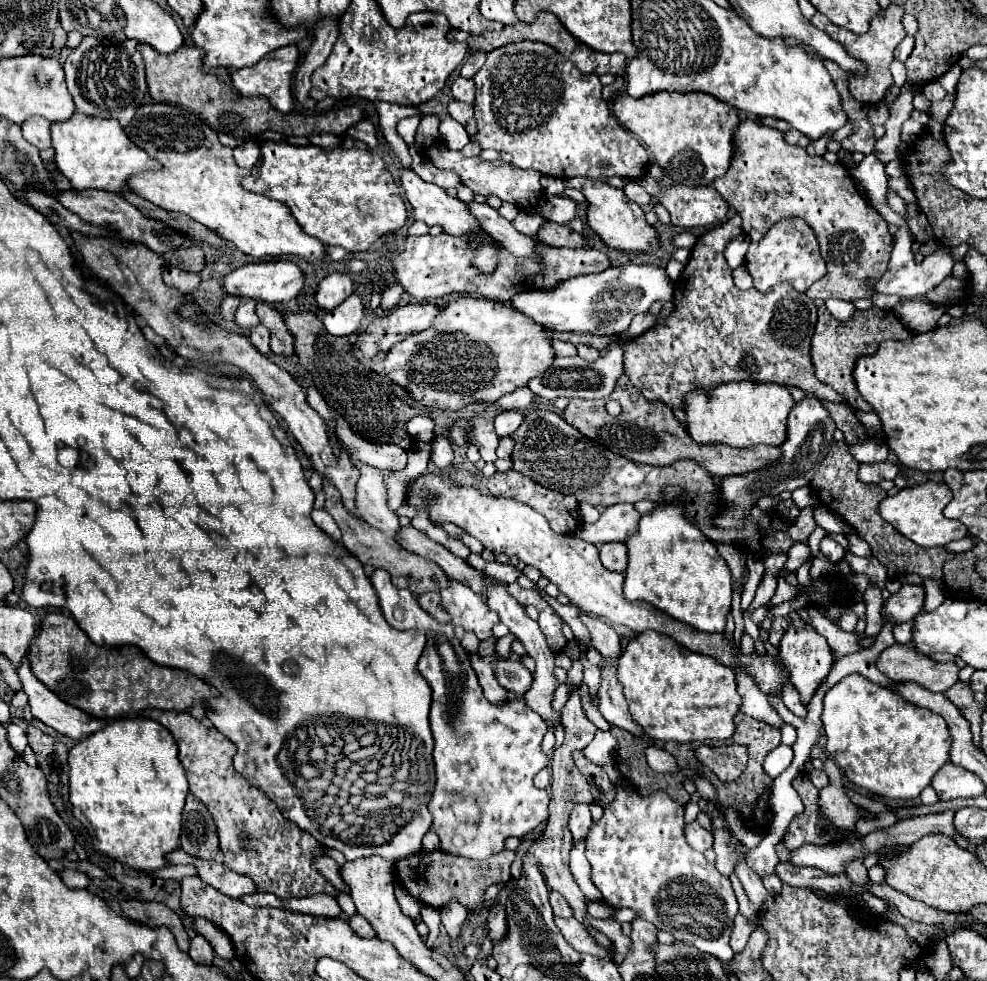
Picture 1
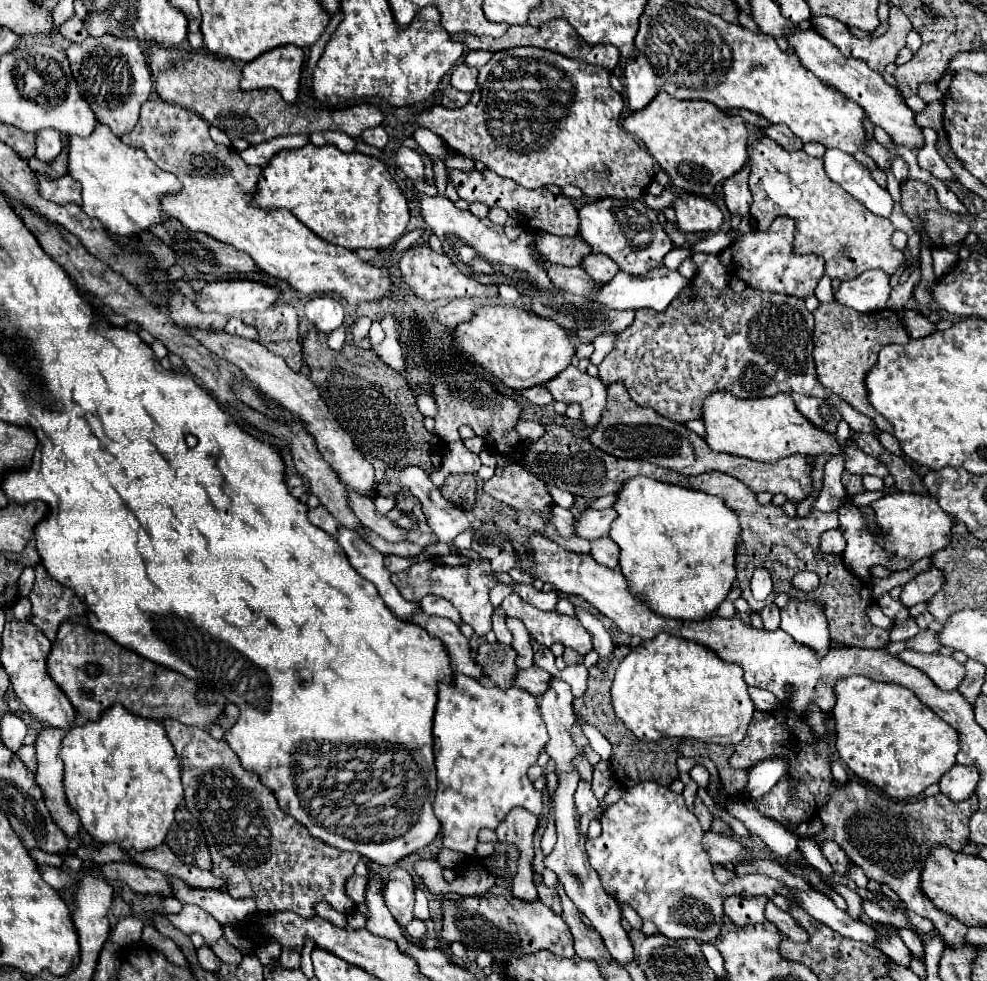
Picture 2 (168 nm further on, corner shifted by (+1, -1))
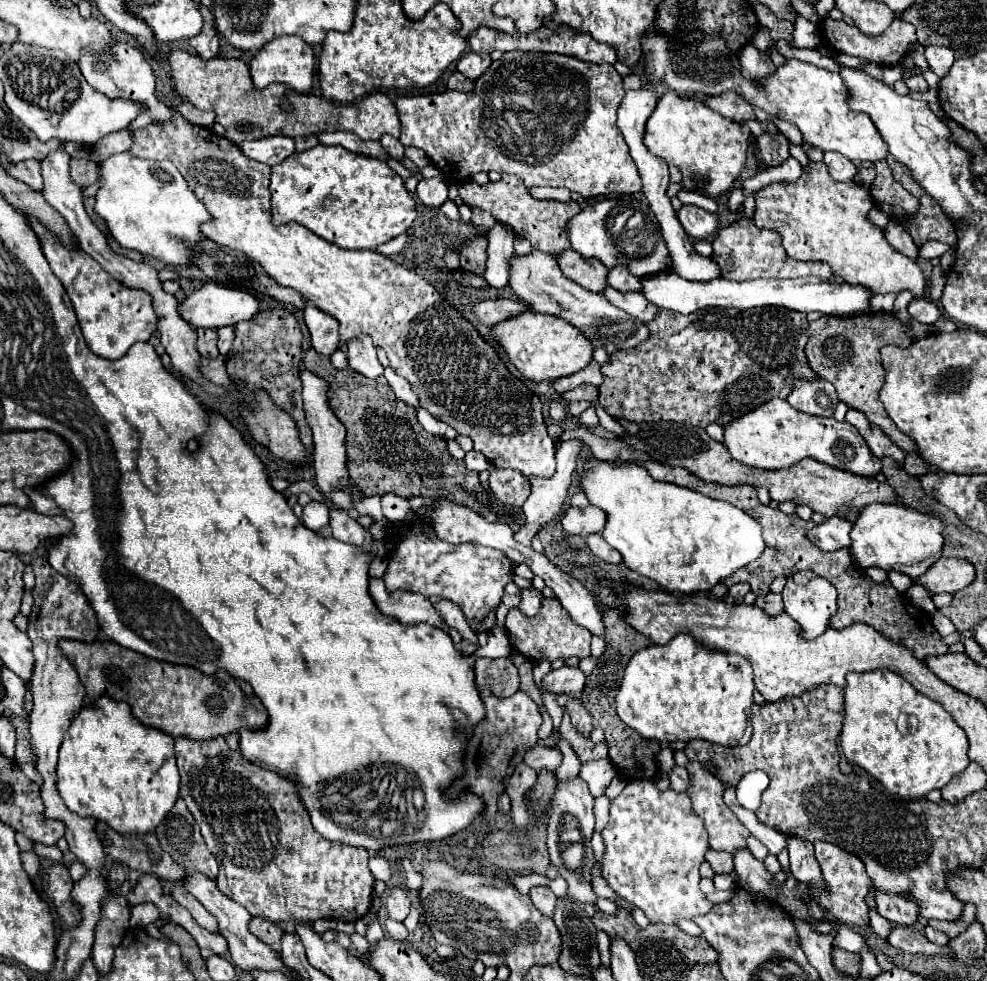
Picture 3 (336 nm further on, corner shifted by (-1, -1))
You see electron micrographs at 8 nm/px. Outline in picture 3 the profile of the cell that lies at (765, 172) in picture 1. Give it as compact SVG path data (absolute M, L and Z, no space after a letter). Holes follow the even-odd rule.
M809 161L809 165L803 169L801 177L795 183L779 181L779 183L771 183L757 191L757 207L755 207L753 223L759 229L773 229L773 231L781 233L783 247L791 259L825 261L833 269L833 275L843 277L843 281L847 281L847 283L867 285L869 289L873 289L873 293L899 293L901 289L909 289L915 295L915 299L921 297L925 291L923 271L919 269L919 265L913 259L895 251L887 243L883 229L869 221L867 215L873 207L875 207L875 203L873 203L873 197L869 195L869 189L865 189L853 181L837 183L827 173L825 163Z

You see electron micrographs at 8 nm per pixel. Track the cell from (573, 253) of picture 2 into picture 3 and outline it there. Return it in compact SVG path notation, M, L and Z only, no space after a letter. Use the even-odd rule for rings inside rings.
M575 249L561 251L557 255L557 263L565 277L579 283L589 291L601 291L605 287L607 267L597 259L583 259Z

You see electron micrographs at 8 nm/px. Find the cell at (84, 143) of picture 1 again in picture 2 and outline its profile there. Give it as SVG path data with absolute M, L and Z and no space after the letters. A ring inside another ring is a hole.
M99 125L89 137L69 137L69 173L83 187L81 209L107 227L109 233L133 239L141 231L149 231L151 225L167 221L161 209L161 199L177 195L181 181L163 169L159 169L141 149L125 145L107 125Z

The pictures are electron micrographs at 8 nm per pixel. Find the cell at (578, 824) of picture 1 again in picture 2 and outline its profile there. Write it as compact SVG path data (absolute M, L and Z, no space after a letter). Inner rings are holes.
M581 779L579 787L577 787L577 793L575 793L575 809L577 809L577 813L583 815L585 811L593 811L597 805L599 805L599 801L591 791L591 783Z

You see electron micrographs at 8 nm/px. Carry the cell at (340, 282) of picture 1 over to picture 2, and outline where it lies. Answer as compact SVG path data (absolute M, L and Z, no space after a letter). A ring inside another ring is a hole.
M321 295L321 297L307 301L305 315L315 325L315 329L329 335L343 323L345 311L343 311L343 303L339 299L329 297L329 295Z

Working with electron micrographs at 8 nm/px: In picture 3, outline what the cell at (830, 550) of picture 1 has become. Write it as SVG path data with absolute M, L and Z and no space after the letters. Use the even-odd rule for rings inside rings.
M829 517L825 523L815 525L811 529L811 533L807 533L807 537L821 549L821 551L837 551L843 547L851 545L849 539L849 531L851 531L851 523L839 517Z

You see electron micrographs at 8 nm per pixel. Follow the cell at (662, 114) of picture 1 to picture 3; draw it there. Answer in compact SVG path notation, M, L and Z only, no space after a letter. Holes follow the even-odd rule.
M667 91L647 119L643 143L651 153L663 157L669 165L675 165L681 171L681 185L687 191L719 197L743 171L749 139L751 131L747 125L725 119L709 109L699 97L681 97L675 91Z

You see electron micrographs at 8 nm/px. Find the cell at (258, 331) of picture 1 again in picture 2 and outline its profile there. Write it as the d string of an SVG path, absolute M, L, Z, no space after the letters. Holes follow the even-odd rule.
M235 317L227 321L227 325L225 325L225 333L229 333L229 335L237 335L237 337L245 337L245 339L257 339L257 337L259 337L257 331L255 331L253 327L245 325L241 319L235 319Z

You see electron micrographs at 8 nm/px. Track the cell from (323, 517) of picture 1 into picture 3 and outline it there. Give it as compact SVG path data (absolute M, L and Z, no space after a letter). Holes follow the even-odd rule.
M317 501L303 507L303 523L313 531L321 531L329 525L329 509Z

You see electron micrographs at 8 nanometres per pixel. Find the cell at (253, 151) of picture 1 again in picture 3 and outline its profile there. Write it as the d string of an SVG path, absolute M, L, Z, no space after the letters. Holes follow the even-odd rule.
M265 137L257 141L243 141L239 149L243 149L243 153L253 161L277 165L295 153L295 141L291 137Z

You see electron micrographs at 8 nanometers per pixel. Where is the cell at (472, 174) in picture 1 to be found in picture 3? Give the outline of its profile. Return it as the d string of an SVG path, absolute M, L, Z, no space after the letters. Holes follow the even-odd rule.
M503 175L497 183L479 185L471 179L465 179L459 183L459 197L469 207L479 207L487 213L491 213L499 223L509 225L517 237L531 241L533 247L545 251L545 253L561 253L571 247L569 235L567 235L567 223L573 215L581 211L581 207L569 199L569 201L555 201L555 199L535 199L523 185L523 181L515 175Z

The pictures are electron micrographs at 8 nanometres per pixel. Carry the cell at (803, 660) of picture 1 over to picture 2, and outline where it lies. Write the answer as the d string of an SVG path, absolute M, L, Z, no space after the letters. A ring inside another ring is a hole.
M789 597L787 605L781 609L781 629L789 633L797 643L809 645L817 655L829 651L831 639L827 629L827 617L823 603Z

